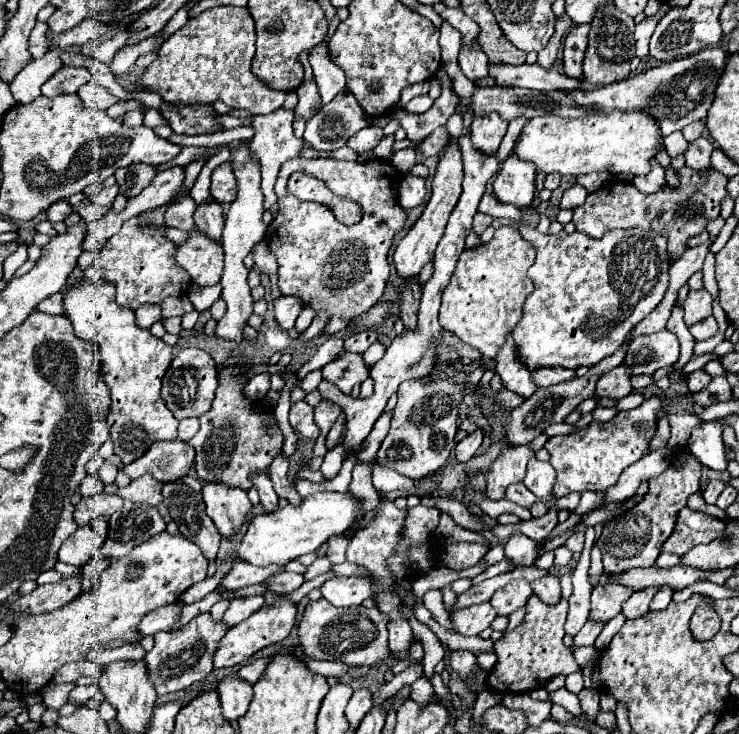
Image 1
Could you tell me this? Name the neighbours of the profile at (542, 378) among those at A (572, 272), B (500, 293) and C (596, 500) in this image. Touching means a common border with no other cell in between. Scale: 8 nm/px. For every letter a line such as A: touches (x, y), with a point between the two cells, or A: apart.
A: touches (554, 367)
B: apart
C: apart

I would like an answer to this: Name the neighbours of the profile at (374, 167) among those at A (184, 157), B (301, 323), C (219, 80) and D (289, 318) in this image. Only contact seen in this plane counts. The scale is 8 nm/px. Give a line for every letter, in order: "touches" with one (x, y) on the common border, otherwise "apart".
A: apart
B: touches (311, 308)
C: apart
D: touches (294, 295)

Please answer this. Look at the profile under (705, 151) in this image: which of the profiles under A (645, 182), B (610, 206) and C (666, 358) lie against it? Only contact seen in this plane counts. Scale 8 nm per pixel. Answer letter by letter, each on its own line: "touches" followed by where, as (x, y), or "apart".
A: apart
B: touches (697, 174)
C: apart

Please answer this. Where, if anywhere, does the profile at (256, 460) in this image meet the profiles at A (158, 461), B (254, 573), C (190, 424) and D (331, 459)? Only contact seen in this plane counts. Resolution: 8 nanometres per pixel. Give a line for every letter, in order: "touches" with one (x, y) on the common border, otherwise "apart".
A: touches (194, 452)
B: apart
C: touches (197, 429)
D: apart

